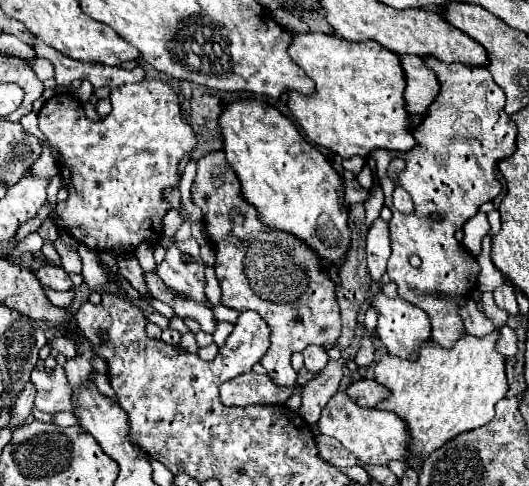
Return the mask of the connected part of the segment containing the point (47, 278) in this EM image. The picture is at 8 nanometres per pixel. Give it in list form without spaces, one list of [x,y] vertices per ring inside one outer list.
[[[44,263],[38,271],[36,277],[40,279],[42,285],[48,285],[56,291],[68,291],[72,287],[72,281],[68,277],[68,273],[60,267],[60,265],[52,265],[52,263]]]

